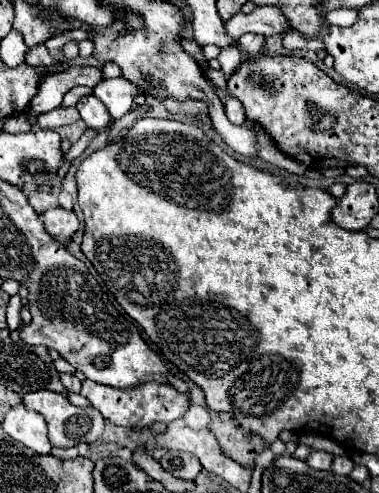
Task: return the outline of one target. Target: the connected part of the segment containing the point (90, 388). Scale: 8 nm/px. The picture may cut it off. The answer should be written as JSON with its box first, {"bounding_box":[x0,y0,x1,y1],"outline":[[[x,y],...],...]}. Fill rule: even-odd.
{"bounding_box":[80,380,190,428],"outline":[[[84,380],[82,388],[80,388],[80,394],[84,398],[88,398],[88,402],[96,410],[100,410],[106,420],[110,420],[112,424],[118,424],[118,426],[126,426],[126,428],[132,428],[132,426],[134,428],[144,428],[144,426],[150,426],[154,422],[170,424],[170,422],[182,418],[186,414],[188,406],[190,406],[188,396],[176,392],[168,384],[156,384],[156,382],[142,384],[134,390],[118,390],[118,388],[112,388],[112,386],[96,384],[92,380]]]}

